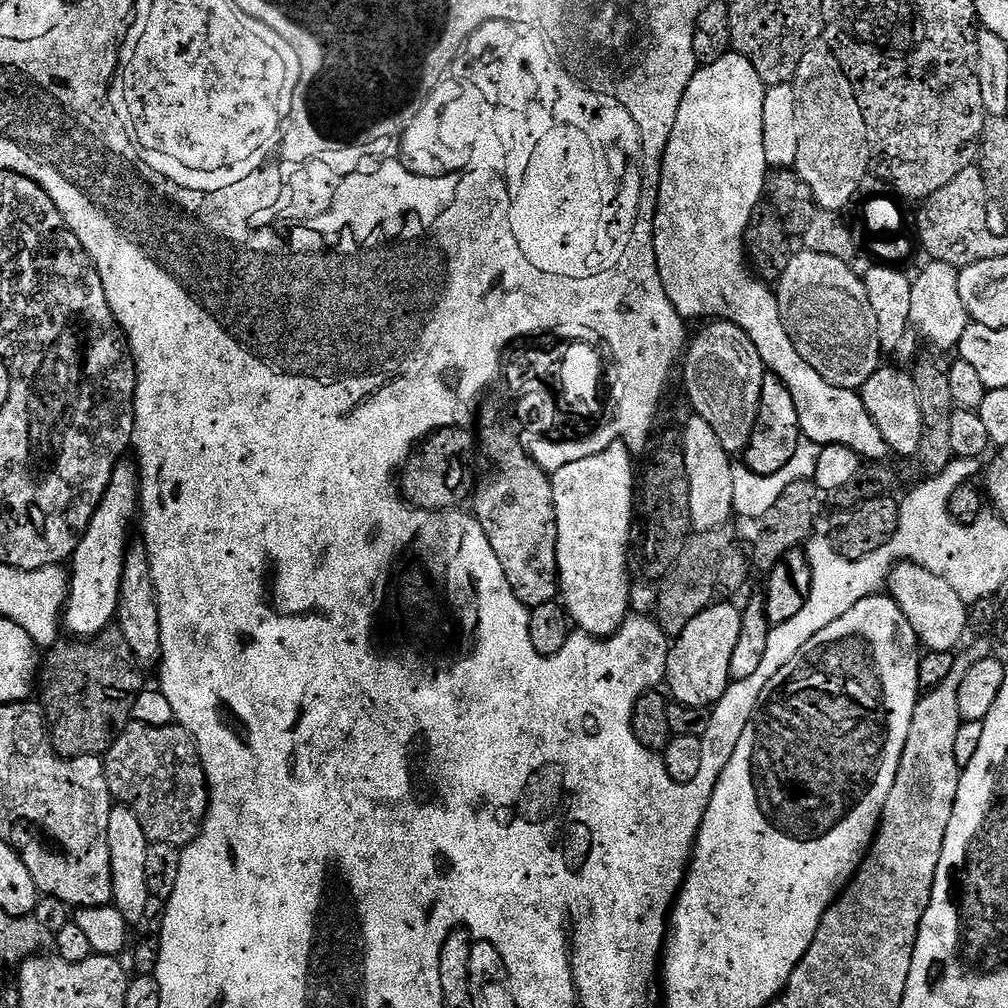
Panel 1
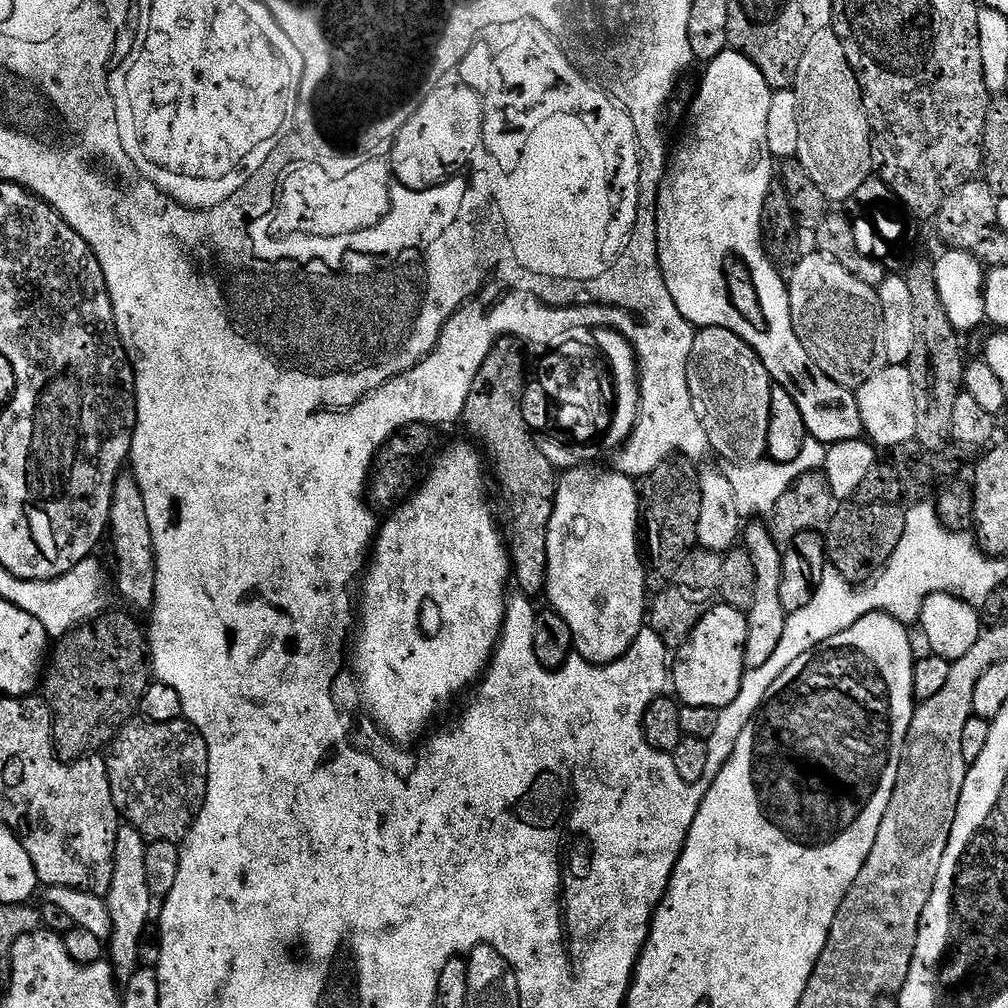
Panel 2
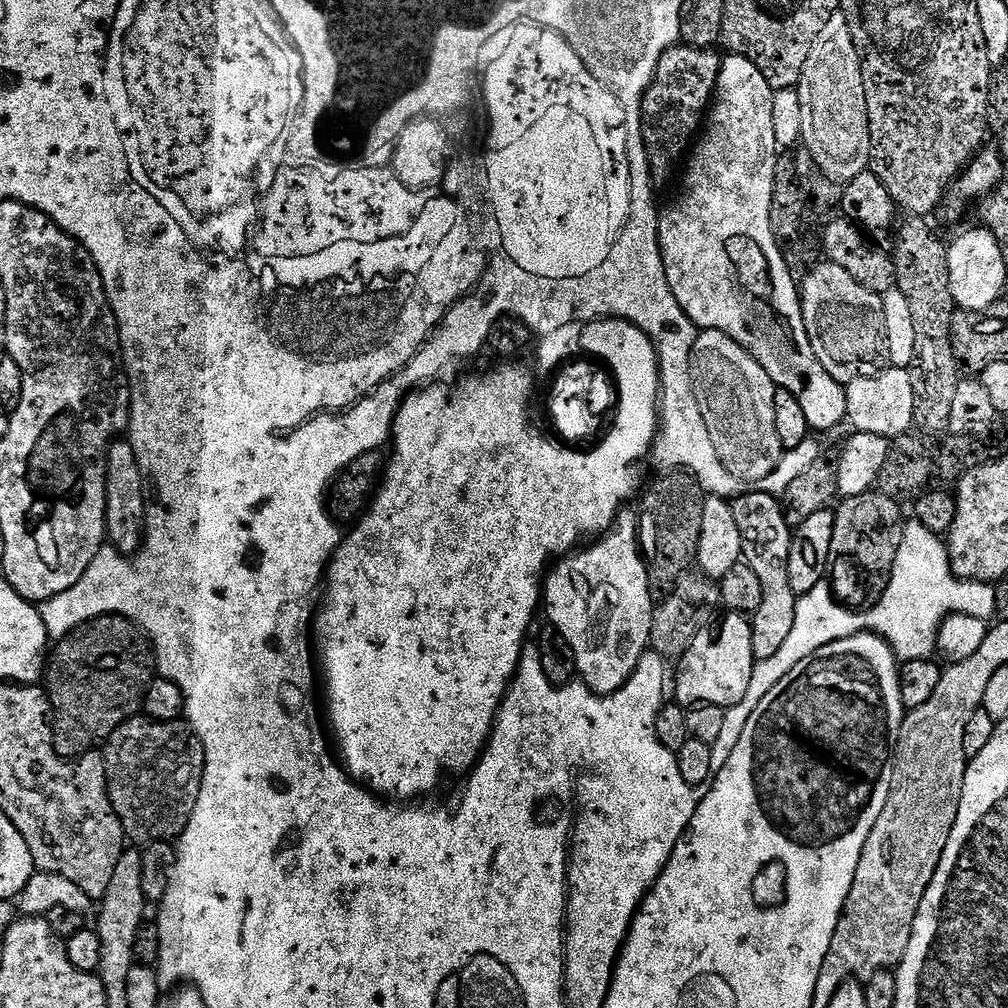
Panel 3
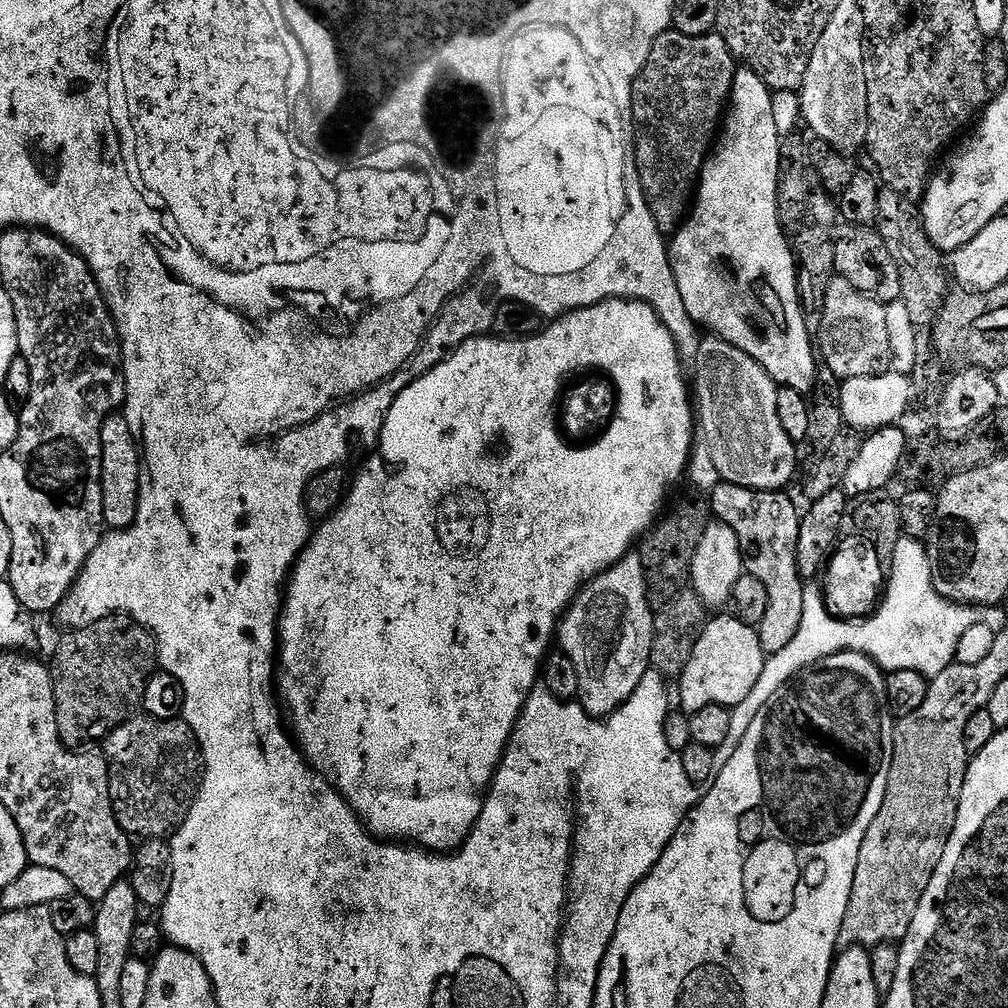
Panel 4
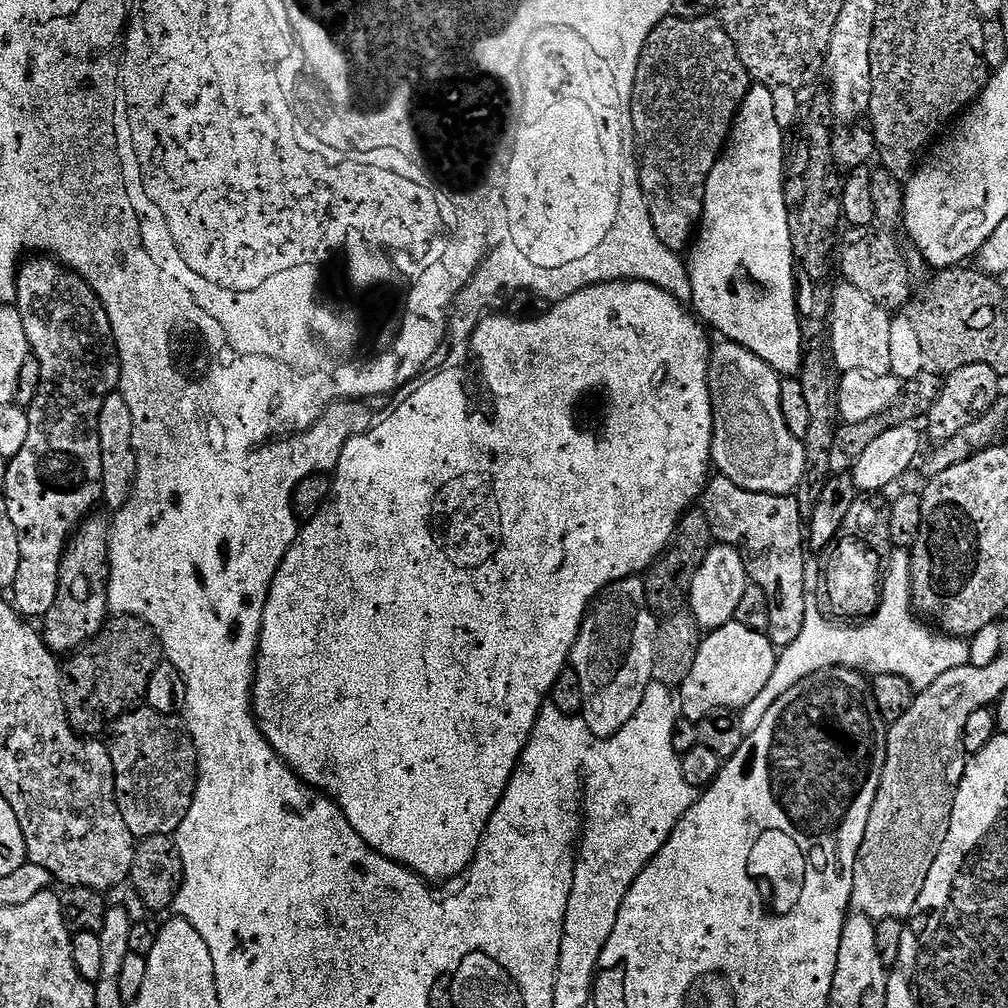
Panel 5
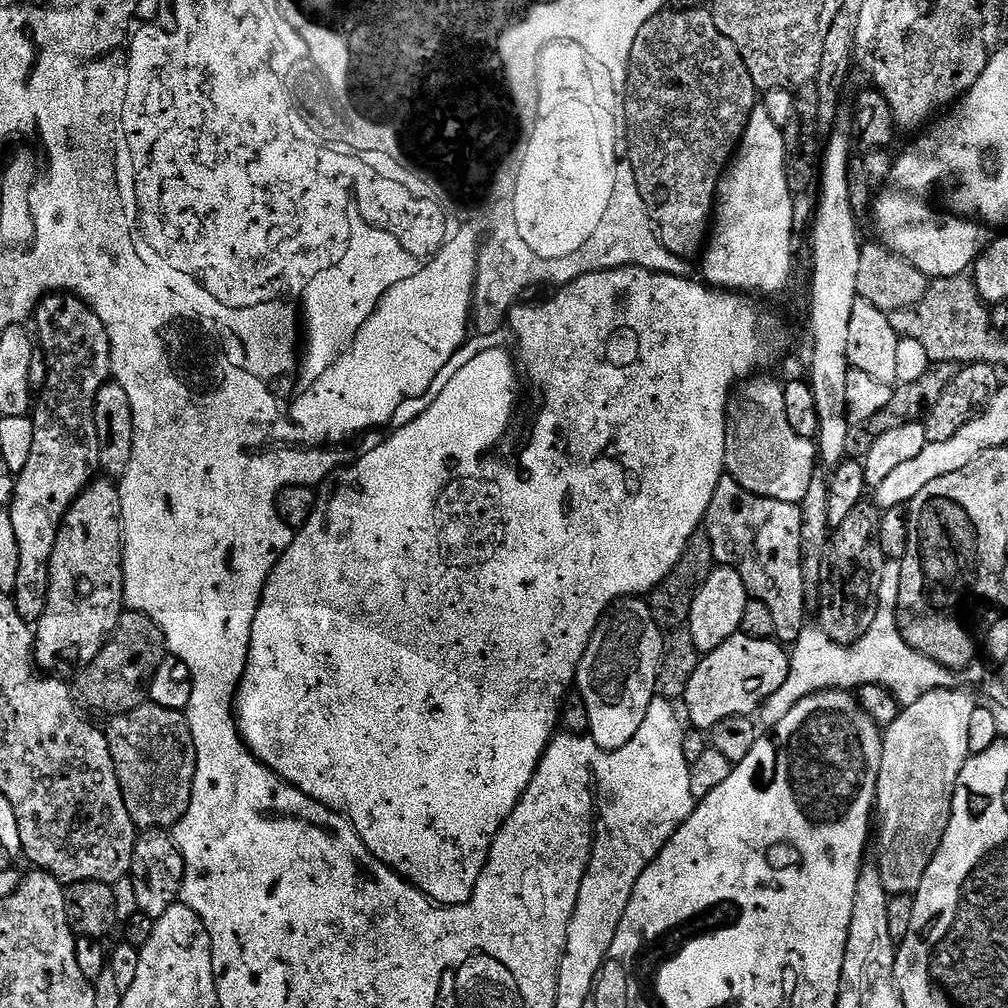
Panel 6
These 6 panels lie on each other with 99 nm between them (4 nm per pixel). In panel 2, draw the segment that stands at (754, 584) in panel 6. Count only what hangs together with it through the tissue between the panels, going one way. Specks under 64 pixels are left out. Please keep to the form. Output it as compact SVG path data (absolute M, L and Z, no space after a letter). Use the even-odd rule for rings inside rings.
M752 522L743 529L742 544L748 549L750 559L754 562L754 574L756 575L756 589L754 590L754 602L747 609L748 637L744 647L745 669L762 666L770 654L774 654L779 639L782 638L786 613L780 598L780 586L782 582L782 548L776 543L767 523Z

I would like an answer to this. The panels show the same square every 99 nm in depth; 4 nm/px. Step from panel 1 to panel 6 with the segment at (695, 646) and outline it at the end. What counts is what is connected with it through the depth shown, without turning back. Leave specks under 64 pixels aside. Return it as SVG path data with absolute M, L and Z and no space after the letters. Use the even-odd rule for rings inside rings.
M743 634L726 638L722 646L701 655L694 678L690 678L690 686L686 686L682 708L684 704L687 723L708 734L722 718L752 716L768 701L770 694L786 682L789 659L789 653L775 639L759 640Z

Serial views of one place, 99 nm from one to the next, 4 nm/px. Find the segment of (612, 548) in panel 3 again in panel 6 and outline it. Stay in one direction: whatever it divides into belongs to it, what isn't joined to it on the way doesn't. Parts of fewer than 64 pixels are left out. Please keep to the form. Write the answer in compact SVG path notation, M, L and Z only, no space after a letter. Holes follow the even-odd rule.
M617 600L594 630L576 671L575 691L585 700L589 722L594 726L595 747L613 752L629 744L646 718L650 702L657 699L656 679L664 653L665 633L656 624L649 601Z

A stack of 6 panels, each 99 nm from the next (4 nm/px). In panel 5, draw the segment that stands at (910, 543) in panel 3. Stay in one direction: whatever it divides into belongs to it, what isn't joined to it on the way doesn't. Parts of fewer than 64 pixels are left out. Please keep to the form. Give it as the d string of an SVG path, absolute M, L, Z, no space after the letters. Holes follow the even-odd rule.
M896 550L891 553L890 559L892 561L889 564L887 561L886 575L882 580L879 607L871 618L855 626L845 626L829 618L815 596L806 595L806 622L802 626L802 634L798 634L798 638L794 638L794 642L790 642L790 646L783 648L777 655L774 674L758 698L739 709L745 734L758 730L766 712L778 698L782 698L782 694L798 686L798 682L806 677L813 676L815 672L824 672L827 668L852 668L869 677L896 674L898 678L906 678L906 682L919 690L938 682L946 670L958 670L960 666L972 662L972 646L967 639L937 634L912 607L911 555L907 551Z

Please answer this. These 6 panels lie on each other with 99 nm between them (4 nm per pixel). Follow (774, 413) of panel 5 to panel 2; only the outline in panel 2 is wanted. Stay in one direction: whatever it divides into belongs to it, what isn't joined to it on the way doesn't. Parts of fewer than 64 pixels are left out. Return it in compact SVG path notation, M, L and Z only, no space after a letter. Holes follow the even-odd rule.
M701 328L686 366L690 398L712 452L736 466L756 466L768 455L770 398L774 387L766 366L738 334L721 328Z

